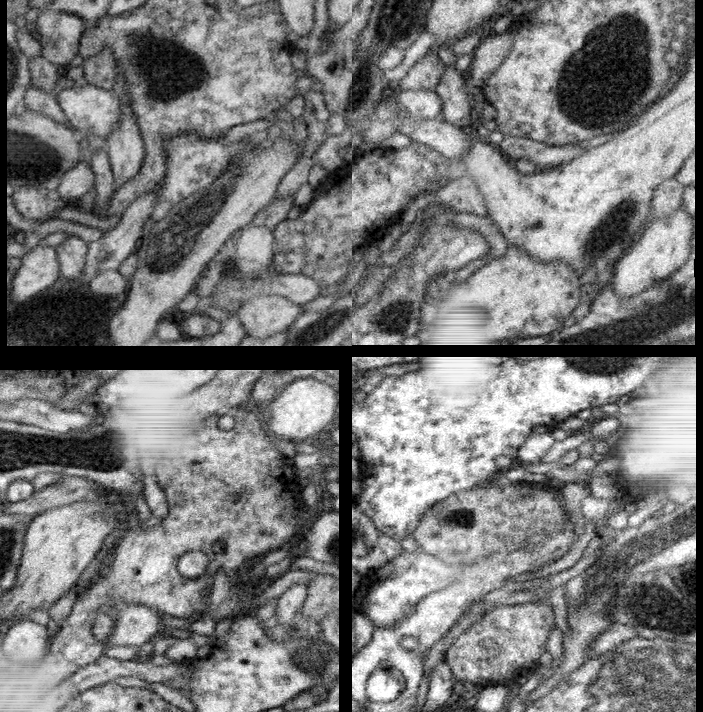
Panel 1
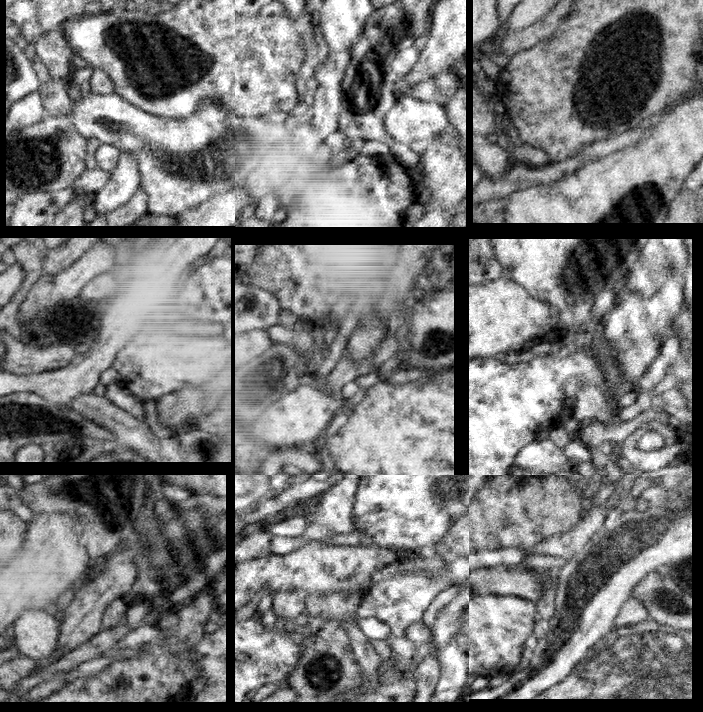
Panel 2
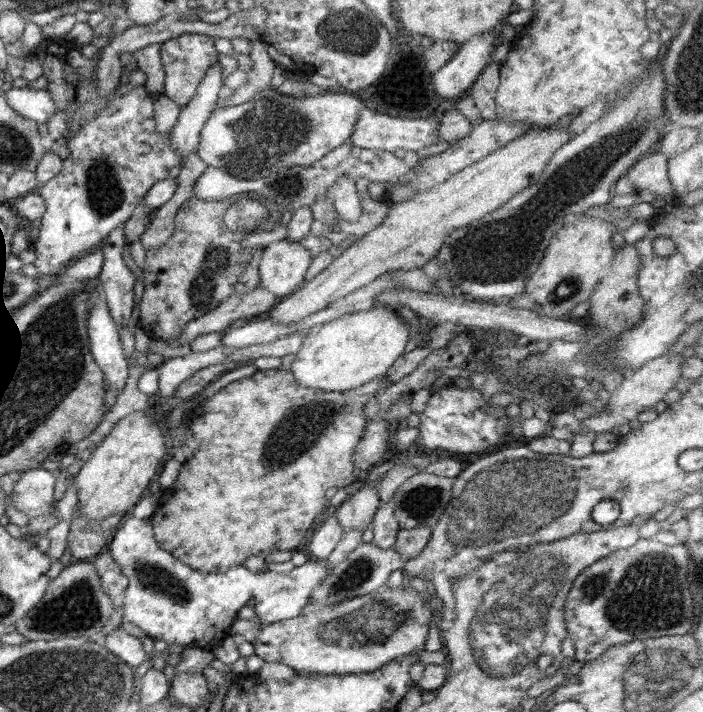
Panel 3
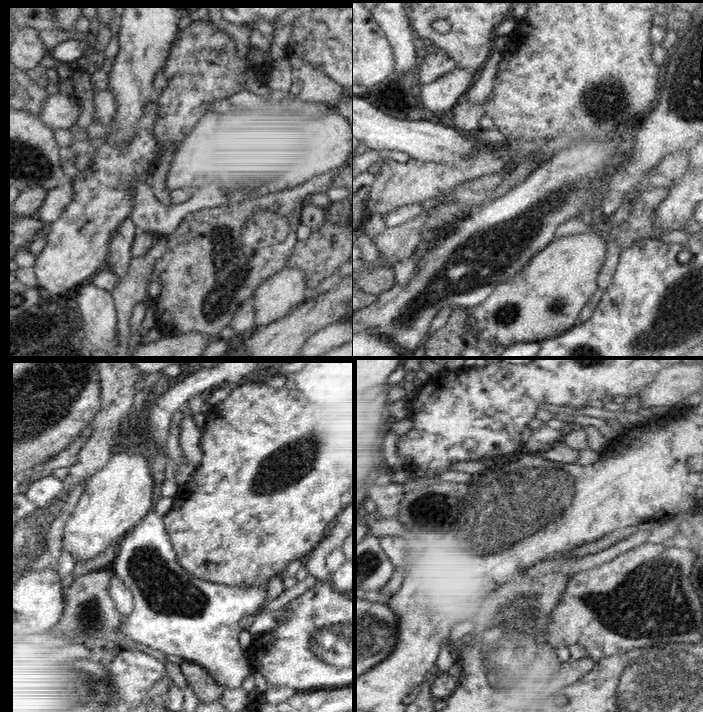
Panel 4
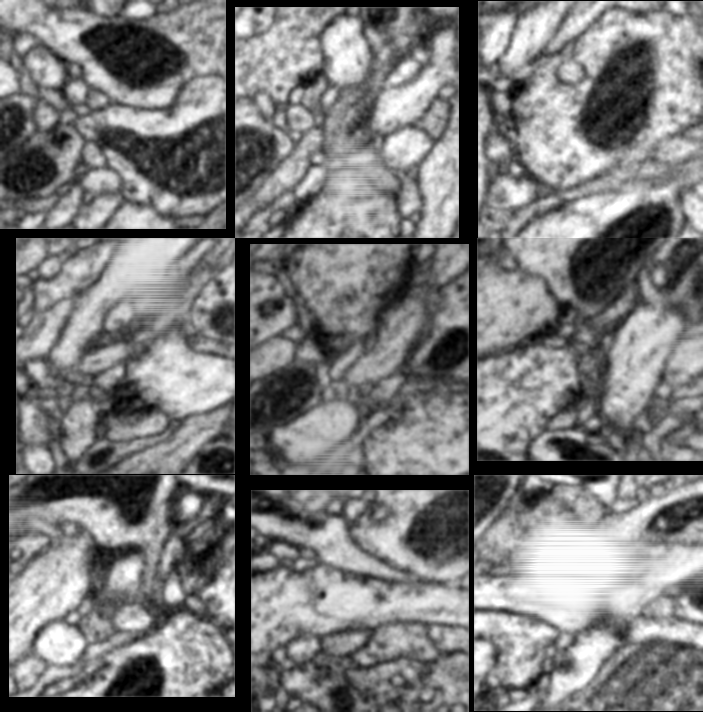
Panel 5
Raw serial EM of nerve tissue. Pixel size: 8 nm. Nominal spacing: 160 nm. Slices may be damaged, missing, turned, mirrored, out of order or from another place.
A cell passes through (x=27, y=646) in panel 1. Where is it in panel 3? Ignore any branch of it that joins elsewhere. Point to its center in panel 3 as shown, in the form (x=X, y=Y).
(x=4, y=577)

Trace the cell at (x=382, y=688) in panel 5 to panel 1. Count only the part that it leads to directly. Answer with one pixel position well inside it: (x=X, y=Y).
(x=442, y=681)

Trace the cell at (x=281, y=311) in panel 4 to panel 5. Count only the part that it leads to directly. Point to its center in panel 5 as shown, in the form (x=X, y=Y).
(x=264, y=360)

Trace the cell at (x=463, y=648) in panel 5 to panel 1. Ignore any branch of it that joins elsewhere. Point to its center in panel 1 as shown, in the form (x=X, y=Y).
(x=505, y=645)

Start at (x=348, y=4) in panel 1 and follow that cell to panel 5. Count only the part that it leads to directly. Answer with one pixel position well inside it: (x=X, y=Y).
(x=348, y=61)

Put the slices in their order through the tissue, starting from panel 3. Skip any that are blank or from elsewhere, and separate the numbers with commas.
3, 4, 1, 2, 5

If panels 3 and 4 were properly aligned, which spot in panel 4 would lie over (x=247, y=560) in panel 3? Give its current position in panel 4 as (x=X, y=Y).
(x=259, y=566)

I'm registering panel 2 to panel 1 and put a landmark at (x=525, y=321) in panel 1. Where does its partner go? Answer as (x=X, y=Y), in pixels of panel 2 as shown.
(x=522, y=333)

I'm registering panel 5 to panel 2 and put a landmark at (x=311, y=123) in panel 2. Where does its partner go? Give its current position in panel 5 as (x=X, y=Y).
(x=305, y=140)

